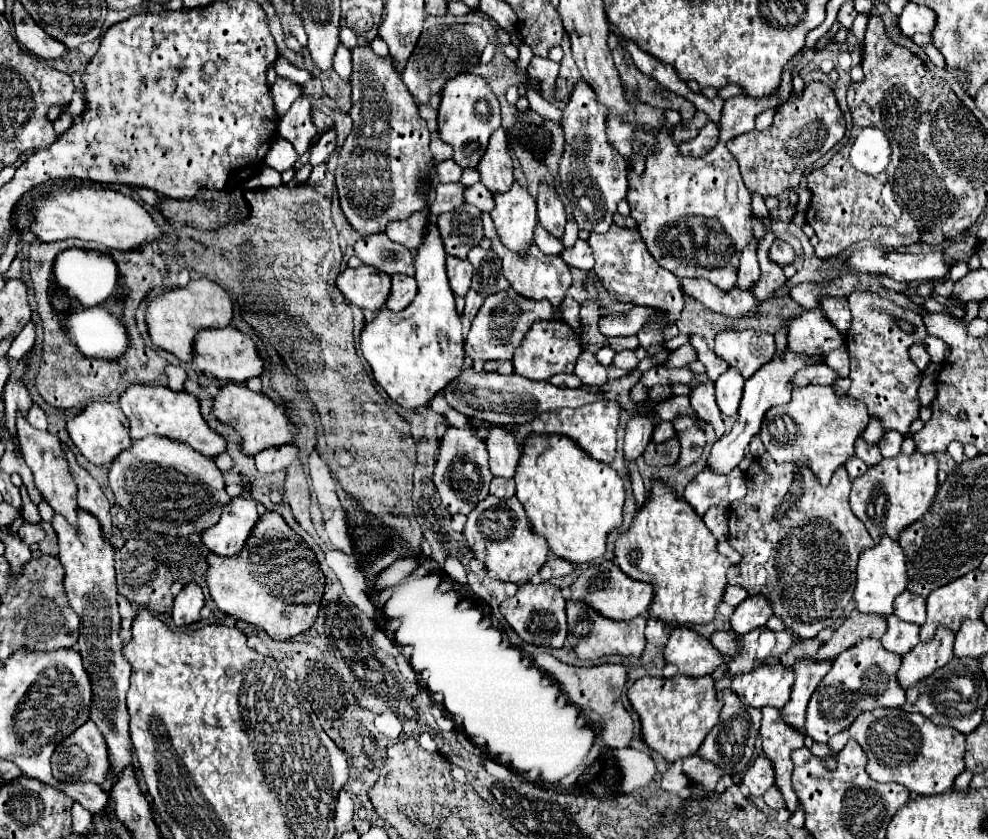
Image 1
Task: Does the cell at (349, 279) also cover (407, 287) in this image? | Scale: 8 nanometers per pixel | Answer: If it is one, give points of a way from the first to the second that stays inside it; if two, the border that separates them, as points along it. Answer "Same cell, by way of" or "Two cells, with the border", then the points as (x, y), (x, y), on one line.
Two cells, with the border (386, 308), (387, 299), (389, 299), (389, 295), (391, 294), (392, 276)

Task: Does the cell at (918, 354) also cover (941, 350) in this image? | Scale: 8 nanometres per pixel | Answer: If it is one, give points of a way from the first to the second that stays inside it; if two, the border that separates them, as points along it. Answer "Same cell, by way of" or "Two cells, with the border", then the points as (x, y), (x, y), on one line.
Two cells, with the border (923, 344), (925, 346), (925, 349), (927, 349), (929, 355), (931, 356), (931, 362)

